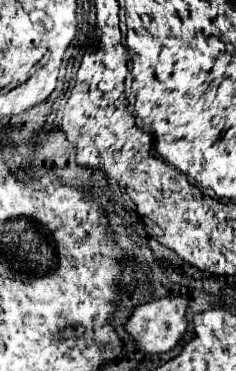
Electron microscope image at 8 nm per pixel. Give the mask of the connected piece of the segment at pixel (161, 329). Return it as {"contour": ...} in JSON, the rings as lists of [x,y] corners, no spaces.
{"contour":[[[177,296],[171,298],[163,298],[163,300],[151,300],[147,304],[141,304],[135,308],[133,316],[127,322],[127,332],[129,336],[141,346],[143,352],[147,354],[163,354],[167,350],[171,350],[173,346],[179,344],[179,340],[187,334],[187,308],[189,302]]]}

